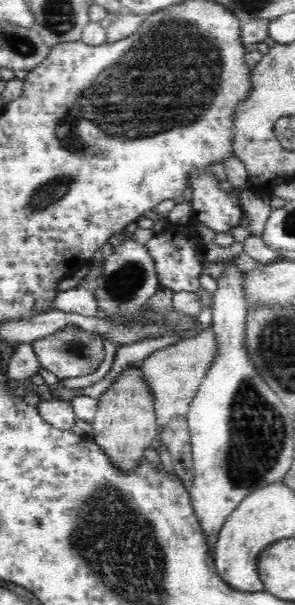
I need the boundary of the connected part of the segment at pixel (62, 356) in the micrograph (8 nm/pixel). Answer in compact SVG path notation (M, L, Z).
M71 325L57 330L56 333L34 340L31 347L39 363L59 379L77 378L77 376L91 374L99 368L105 358L105 346L101 335L83 331L83 329L71 327Z

